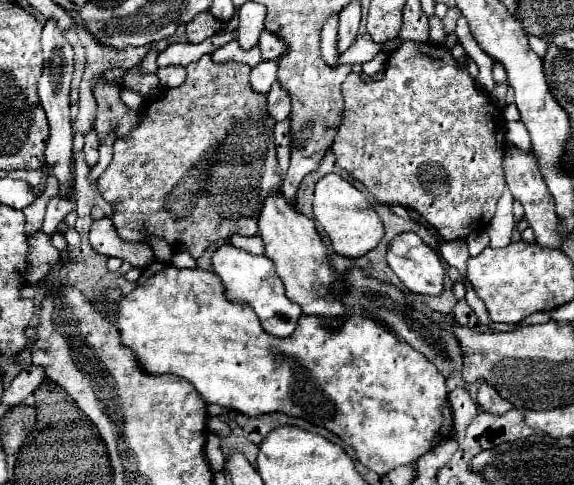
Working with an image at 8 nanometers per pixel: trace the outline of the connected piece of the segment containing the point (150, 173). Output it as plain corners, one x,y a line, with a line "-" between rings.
206,56
200,58
198,62
192,62
186,68
186,80
182,82
182,86
178,88
164,88
156,98
150,98
146,102
144,108
144,118
142,122
138,122
138,126
126,136
126,138
118,138
114,142
114,158
108,166
108,170
98,178
98,190
102,194
102,198
112,206
112,216
110,220
114,222
120,238
128,240
128,242
150,242
152,236
166,240
170,244
170,248
174,252
188,252
192,258
200,258
204,254
204,250
220,240
226,240
234,234
240,236
256,236
258,234
258,214
262,212
262,202
266,202
266,198
270,194
280,192
280,168
276,162
276,150
274,150
274,120
270,118
268,110
266,110
266,96
258,94
252,90
250,86
250,66
228,60
228,62
208,62

